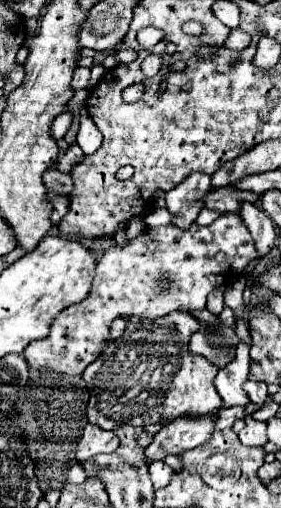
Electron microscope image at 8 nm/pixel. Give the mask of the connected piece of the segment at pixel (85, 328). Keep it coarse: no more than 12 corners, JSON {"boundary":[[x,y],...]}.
{"boundary":[[233,213],[145,227],[23,351],[81,377],[115,317],[205,309],[257,249]]}

